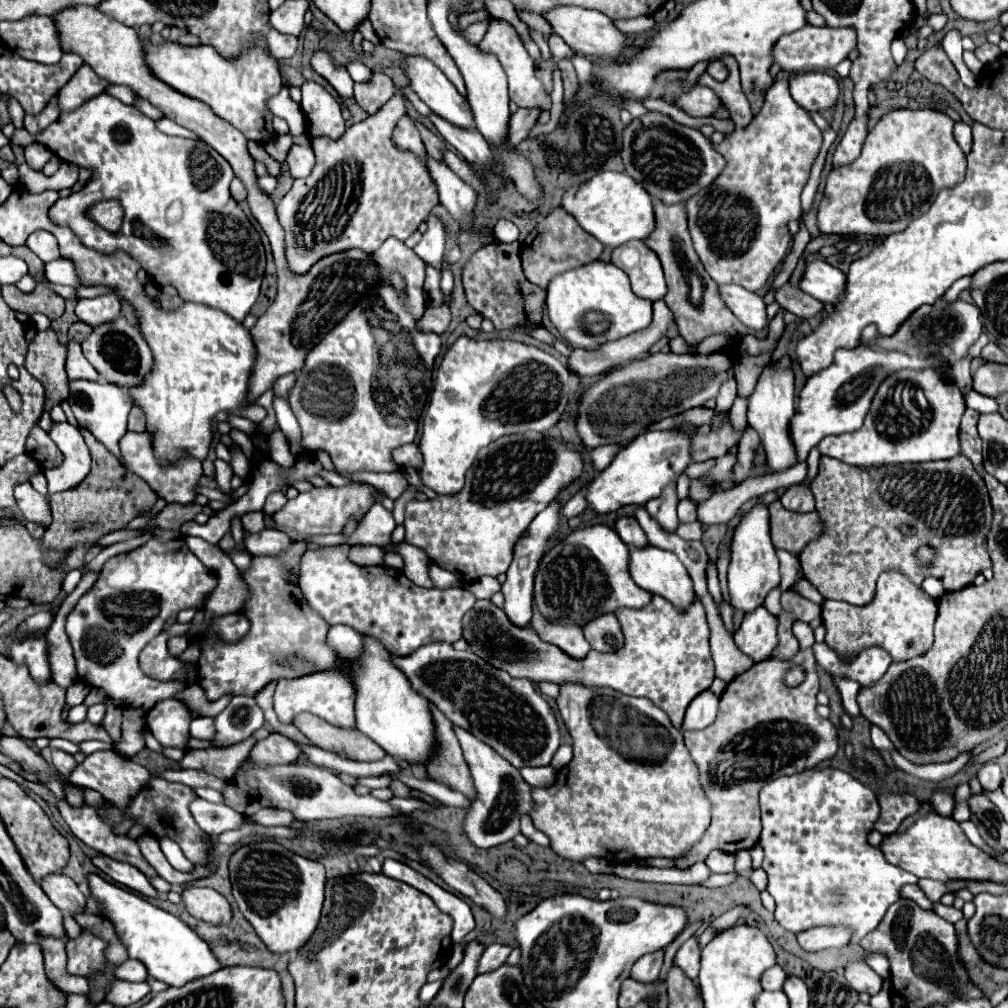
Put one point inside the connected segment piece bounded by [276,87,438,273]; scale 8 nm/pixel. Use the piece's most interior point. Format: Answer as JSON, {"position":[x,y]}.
{"position":[362,189]}

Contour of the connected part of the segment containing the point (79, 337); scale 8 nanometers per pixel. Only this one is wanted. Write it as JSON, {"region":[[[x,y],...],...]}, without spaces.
{"region":[[[82,321],[73,323],[68,332],[69,342],[82,343],[90,333],[92,333],[92,327],[88,327],[86,323]]]}

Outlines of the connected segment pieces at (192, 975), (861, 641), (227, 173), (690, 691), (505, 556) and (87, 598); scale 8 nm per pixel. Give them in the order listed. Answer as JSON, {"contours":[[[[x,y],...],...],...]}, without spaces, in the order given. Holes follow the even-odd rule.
{"contours":[[[[96,873],[88,875],[88,887],[90,897],[98,903],[100,917],[112,923],[118,939],[128,951],[128,957],[144,963],[150,977],[164,981],[166,985],[186,985],[186,981],[206,977],[220,969],[220,963],[216,961],[216,957],[212,957],[208,945],[200,937],[196,937],[196,933],[192,933],[192,929],[178,917],[158,909],[156,905],[126,889],[116,887],[114,883],[104,881]]],[[[884,571],[878,577],[874,601],[870,601],[868,605],[858,607],[858,605],[850,605],[844,601],[824,601],[824,605],[822,605],[822,623],[826,627],[826,645],[830,649],[834,649],[840,659],[854,659],[868,647],[886,649],[890,653],[892,661],[896,661],[896,663],[914,659],[932,647],[934,619],[936,619],[936,599],[926,595],[920,587],[912,585],[904,575],[900,575],[896,571]]],[[[108,93],[92,97],[68,115],[60,115],[58,121],[48,125],[38,137],[32,137],[24,129],[16,129],[12,143],[22,147],[30,143],[42,143],[66,163],[74,163],[92,171],[84,189],[68,197],[60,197],[52,205],[48,217],[54,225],[66,225],[84,247],[90,247],[98,253],[112,255],[120,249],[126,251],[134,261],[140,263],[154,283],[174,285],[184,301],[204,303],[212,309],[220,309],[242,323],[260,295],[266,255],[258,231],[228,191],[228,185],[234,177],[232,167],[210,145],[196,139],[160,133],[150,117],[140,113],[134,105],[126,105]],[[110,199],[116,199],[124,209],[124,221],[116,233],[108,233],[86,215],[92,205]]],[[[654,595],[652,603],[646,605],[644,609],[618,609],[616,617],[620,619],[620,625],[624,629],[624,637],[626,637],[624,647],[616,653],[590,651],[588,657],[580,661],[574,661],[574,657],[568,657],[568,653],[560,653],[556,645],[548,645],[546,641],[542,641],[542,637],[530,625],[526,625],[526,631],[520,629],[518,625],[512,625],[512,621],[508,621],[508,615],[500,607],[496,607],[492,601],[476,601],[474,607],[464,615],[462,625],[464,625],[464,639],[470,643],[472,651],[484,661],[488,661],[490,665],[494,665],[496,669],[508,671],[512,677],[526,677],[534,683],[576,681],[582,685],[592,685],[592,687],[610,687],[610,689],[616,689],[620,693],[634,695],[634,697],[648,697],[650,701],[654,701],[656,707],[668,713],[674,727],[680,727],[688,703],[698,693],[708,689],[714,681],[714,665],[712,665],[712,655],[710,655],[710,629],[708,629],[704,605],[696,598],[692,607],[688,607],[682,613],[674,609],[666,599]]],[[[522,433],[500,437],[478,453],[460,493],[406,505],[404,527],[408,523],[408,531],[404,541],[426,549],[434,563],[456,573],[466,583],[484,575],[498,577],[506,573],[512,561],[512,547],[518,535],[580,471],[580,455],[548,435]]],[[[184,537],[166,543],[152,539],[130,553],[110,559],[104,565],[94,587],[82,595],[82,599],[76,603],[76,607],[66,619],[66,635],[74,649],[78,679],[90,687],[104,689],[108,697],[112,697],[114,701],[122,701],[120,707],[142,709],[144,713],[148,713],[148,709],[152,709],[152,705],[160,703],[162,699],[182,693],[186,689],[184,681],[161,682],[144,675],[142,669],[138,667],[138,655],[150,640],[164,629],[168,617],[178,615],[180,611],[186,609],[204,609],[216,585],[218,585],[218,575],[210,571],[206,565],[202,565],[202,561],[188,549]]]]}

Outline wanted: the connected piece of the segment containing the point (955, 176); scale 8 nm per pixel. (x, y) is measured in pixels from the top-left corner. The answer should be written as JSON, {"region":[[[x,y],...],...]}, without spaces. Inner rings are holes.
{"region":[[[896,109],[886,113],[878,125],[868,133],[862,155],[844,167],[832,169],[826,181],[824,199],[818,209],[818,227],[822,233],[840,233],[840,235],[890,235],[908,227],[912,217],[920,217],[928,211],[928,205],[938,197],[940,189],[950,189],[958,185],[966,175],[966,155],[954,139],[954,121],[932,109]],[[882,213],[888,213],[890,219],[882,219]]]}

